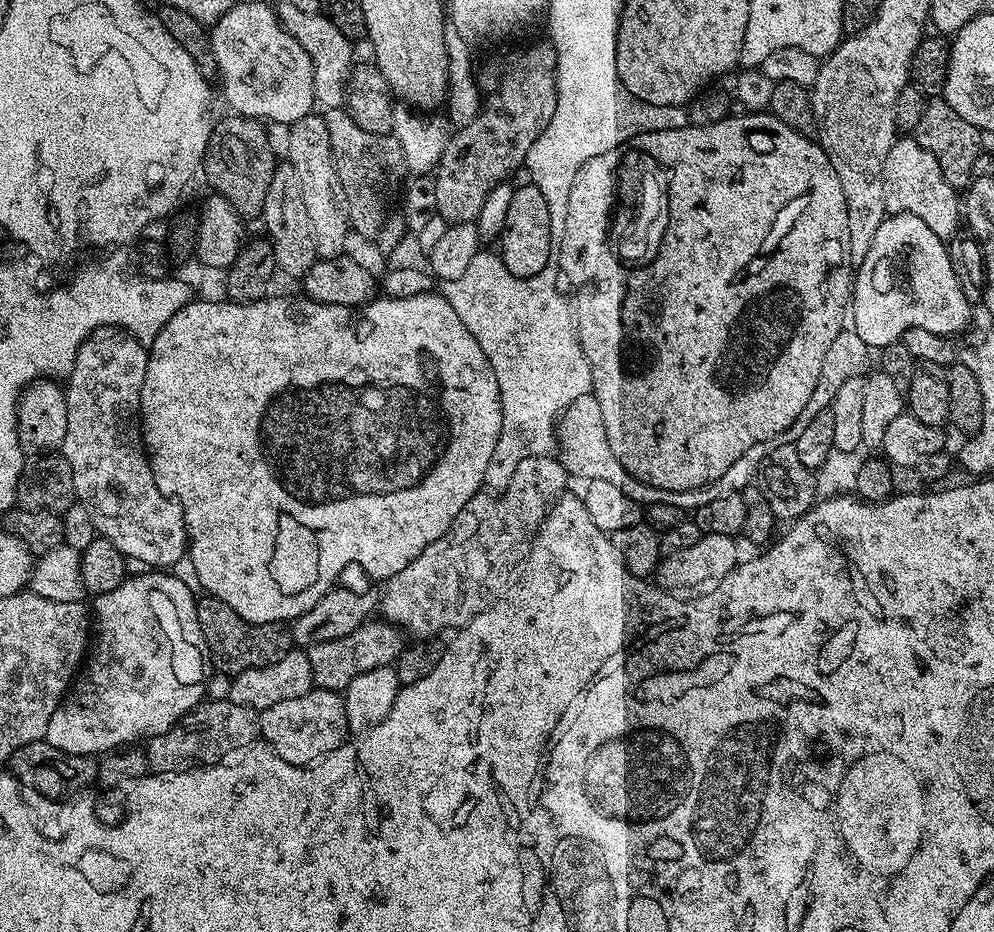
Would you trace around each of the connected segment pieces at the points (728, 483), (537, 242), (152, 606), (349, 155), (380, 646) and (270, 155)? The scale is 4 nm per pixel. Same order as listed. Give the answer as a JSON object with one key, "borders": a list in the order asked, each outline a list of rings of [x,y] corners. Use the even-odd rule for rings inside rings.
{"borders":[[[[842,330],[838,334],[838,338],[834,338],[834,342],[830,342],[830,350],[826,350],[826,358],[822,358],[822,370],[818,374],[818,382],[810,393],[810,402],[806,402],[802,414],[798,414],[798,418],[794,418],[794,422],[790,422],[790,426],[786,426],[786,430],[766,438],[766,442],[758,442],[754,446],[750,446],[750,450],[746,450],[746,454],[742,454],[742,458],[738,458],[738,462],[730,465],[719,478],[714,478],[714,482],[701,488],[667,492],[634,478],[634,474],[630,474],[626,470],[626,466],[622,466],[622,462],[618,462],[618,458],[614,458],[614,450],[610,450],[610,442],[606,442],[606,422],[602,422],[602,409],[598,406],[598,398],[593,396],[591,392],[582,394],[582,398],[574,398],[574,402],[570,402],[570,406],[564,410],[556,422],[558,459],[568,472],[569,477],[576,479],[577,476],[580,482],[590,480],[610,482],[621,488],[630,498],[634,498],[634,502],[638,502],[641,506],[647,506],[654,502],[670,502],[670,506],[678,506],[681,510],[701,508],[706,506],[706,502],[714,502],[714,498],[722,498],[725,494],[743,493],[744,489],[759,477],[762,462],[770,454],[770,450],[778,450],[778,446],[794,444],[802,430],[806,429],[806,424],[819,411],[831,409],[834,394],[838,394],[838,386],[842,386],[842,382],[846,382],[846,378],[864,376],[869,371],[868,355],[870,355],[868,344],[862,342],[862,338],[858,338],[856,331]]],[[[530,182],[524,184],[516,184],[512,190],[510,198],[510,207],[506,213],[506,222],[502,226],[498,237],[498,245],[500,244],[500,256],[498,252],[498,260],[504,263],[504,268],[509,277],[525,280],[534,274],[541,272],[546,266],[546,262],[554,259],[554,245],[552,235],[550,234],[550,210],[546,207],[546,198],[542,195],[542,190],[538,190],[538,186],[534,186]]],[[[164,570],[129,576],[118,590],[95,597],[96,605],[90,608],[94,617],[94,643],[82,671],[54,710],[50,726],[46,726],[44,739],[48,744],[67,749],[69,754],[99,757],[135,745],[132,744],[135,740],[147,742],[153,736],[166,734],[195,704],[205,699],[206,649],[198,626],[196,602],[197,597]]],[[[343,107],[327,109],[323,118],[330,134],[334,170],[338,170],[338,182],[342,182],[342,190],[346,194],[351,231],[355,235],[357,232],[360,236],[379,237],[385,220],[390,216],[388,207],[396,191],[401,191],[406,180],[404,174],[409,171],[402,146],[391,134],[362,130],[362,126],[358,126]]],[[[383,618],[376,619],[365,622],[346,638],[334,638],[330,642],[318,642],[308,647],[306,651],[310,658],[310,672],[315,687],[343,693],[350,686],[350,682],[358,678],[358,674],[395,665],[396,659],[406,647],[405,633]]],[[[228,114],[225,120],[217,119],[212,125],[208,149],[204,151],[202,172],[208,175],[208,184],[215,195],[226,198],[241,218],[259,217],[266,202],[266,190],[270,190],[270,178],[278,157],[270,146],[268,129],[259,119]]]]}

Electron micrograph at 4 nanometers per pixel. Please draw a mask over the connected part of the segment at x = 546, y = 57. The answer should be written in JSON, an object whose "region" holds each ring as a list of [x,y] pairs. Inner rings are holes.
{"region":[[[551,43],[528,44],[525,48],[516,48],[505,56],[496,56],[478,68],[478,85],[482,97],[480,112],[468,124],[457,127],[456,133],[447,137],[441,158],[434,169],[431,199],[435,205],[435,215],[444,219],[445,225],[471,224],[486,202],[486,194],[494,186],[505,183],[516,171],[525,167],[530,146],[550,126],[556,109],[556,51]]]}

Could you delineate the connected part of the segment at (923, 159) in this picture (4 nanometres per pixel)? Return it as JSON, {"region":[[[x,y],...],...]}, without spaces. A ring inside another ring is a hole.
{"region":[[[898,138],[890,146],[884,167],[884,197],[889,214],[914,214],[914,218],[922,218],[922,222],[926,222],[926,226],[941,238],[957,235],[959,228],[956,227],[962,224],[962,200],[957,189],[946,182],[938,158],[934,158],[934,154],[914,138]]]}

